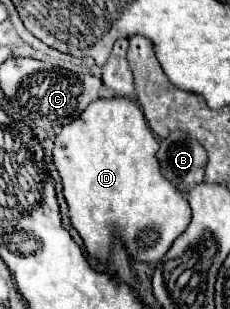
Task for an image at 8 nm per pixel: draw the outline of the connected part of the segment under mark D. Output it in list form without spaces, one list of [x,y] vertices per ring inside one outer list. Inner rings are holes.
[[[112,97],[96,99],[86,107],[86,111],[66,125],[56,135],[54,163],[64,183],[64,197],[70,207],[70,219],[90,255],[108,261],[112,235],[118,235],[130,257],[138,261],[158,263],[170,249],[172,239],[184,231],[190,223],[188,201],[182,191],[176,191],[174,183],[168,183],[162,175],[160,163],[156,163],[158,137],[148,127],[148,121],[134,99]]]

